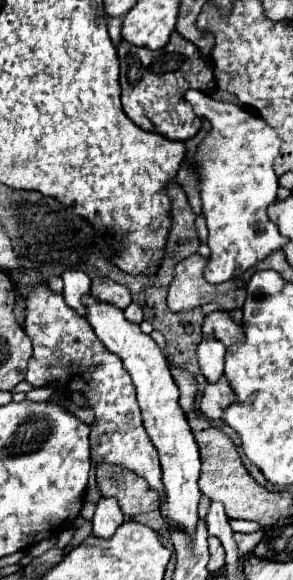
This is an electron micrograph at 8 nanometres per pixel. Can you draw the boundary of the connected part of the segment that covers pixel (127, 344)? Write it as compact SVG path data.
M92 294L82 298L82 304L86 306L86 320L100 338L100 342L116 356L122 358L124 370L130 374L136 392L138 392L138 404L142 410L142 422L144 428L156 446L160 454L162 464L162 486L164 486L164 502L160 506L160 512L164 518L176 528L186 532L190 538L194 536L196 524L198 524L198 502L202 498L202 492L198 488L198 476L200 476L200 456L196 440L190 432L190 426L186 422L186 416L178 404L180 392L178 386L170 374L168 362L160 350L160 346L140 330L138 324L132 324L124 318L124 310L100 302Z

